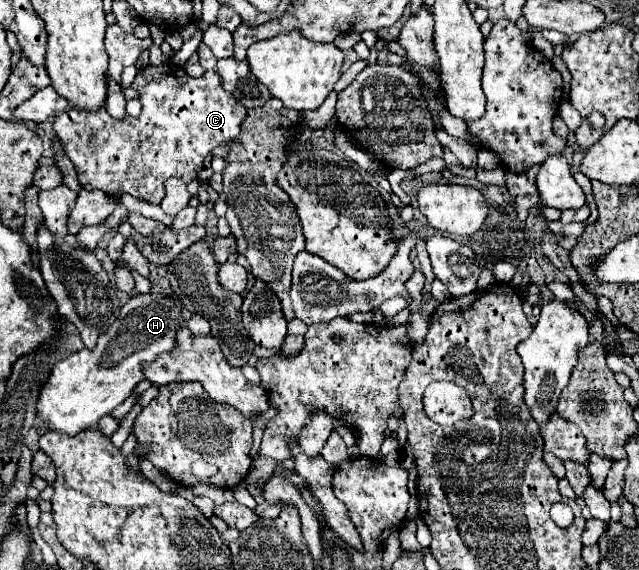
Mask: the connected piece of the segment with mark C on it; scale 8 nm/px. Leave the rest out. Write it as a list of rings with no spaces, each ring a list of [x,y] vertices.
[[[174,64],[146,66],[138,70],[132,88],[138,92],[142,102],[140,116],[132,118],[126,114],[122,120],[116,120],[106,112],[104,106],[94,112],[70,108],[56,116],[54,130],[60,138],[60,144],[64,146],[64,154],[74,162],[80,184],[84,188],[98,188],[116,196],[120,192],[128,192],[136,198],[158,204],[164,198],[164,182],[168,178],[180,178],[184,182],[196,180],[206,156],[212,154],[212,150],[218,146],[228,146],[238,136],[246,110],[230,92],[222,88],[222,80],[216,72],[204,72],[200,78],[192,78]]]

